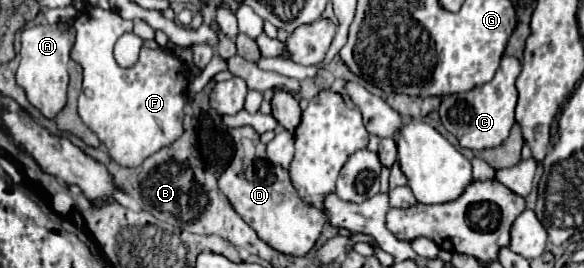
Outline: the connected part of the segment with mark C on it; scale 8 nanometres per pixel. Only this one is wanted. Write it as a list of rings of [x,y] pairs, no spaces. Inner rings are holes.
[[[502,56],[500,68],[496,76],[470,92],[442,96],[440,104],[440,120],[444,128],[454,134],[462,148],[470,150],[486,150],[486,148],[498,148],[504,144],[506,136],[510,134],[510,128],[514,126],[514,108],[516,108],[516,88],[514,82],[520,76],[520,62],[514,56]]]

